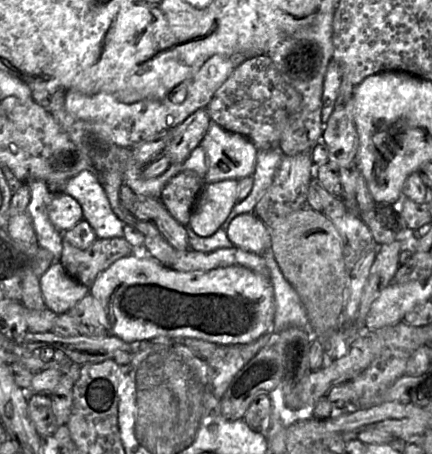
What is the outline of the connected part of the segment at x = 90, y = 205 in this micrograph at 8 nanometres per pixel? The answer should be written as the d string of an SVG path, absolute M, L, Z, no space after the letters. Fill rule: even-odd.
M84 170L60 187L79 202L83 220L94 229L97 239L123 237L123 223L113 212L96 173Z

